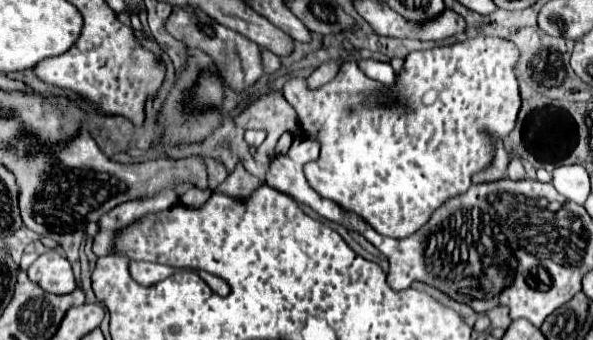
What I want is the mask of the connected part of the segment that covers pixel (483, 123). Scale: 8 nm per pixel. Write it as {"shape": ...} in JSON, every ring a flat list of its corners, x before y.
{"shape":[[476,36,464,42,456,42,452,46,442,46,442,48,432,48,432,50,422,50,422,52,410,52,404,60,402,70,396,74,396,84,390,86,382,86,376,80,368,78,366,74,360,72,360,68,356,66,356,62,346,62,342,60,338,66,338,74,334,80,330,80,328,84,320,86,320,88,308,88,308,80,302,76,292,76,288,78,288,82,284,84,284,98,292,104,292,108,298,114,298,124,302,128,302,134,308,138,314,138,320,143,320,158,316,162,310,162,304,166,304,174,306,180,310,182,310,186,324,198,340,204,344,210,358,214,360,218,364,218,378,234,390,236,390,238,408,238,414,232,420,230,422,224,426,224,430,220,430,216,450,198,464,194,470,186,472,186,472,176,486,170,492,160,494,160,494,140,492,136,504,138,512,132,514,124,516,124,516,116,520,112,520,88,518,88,518,80,514,74,514,68,518,64,520,52,516,50,516,44,512,44,506,38,494,38,494,36]]}

